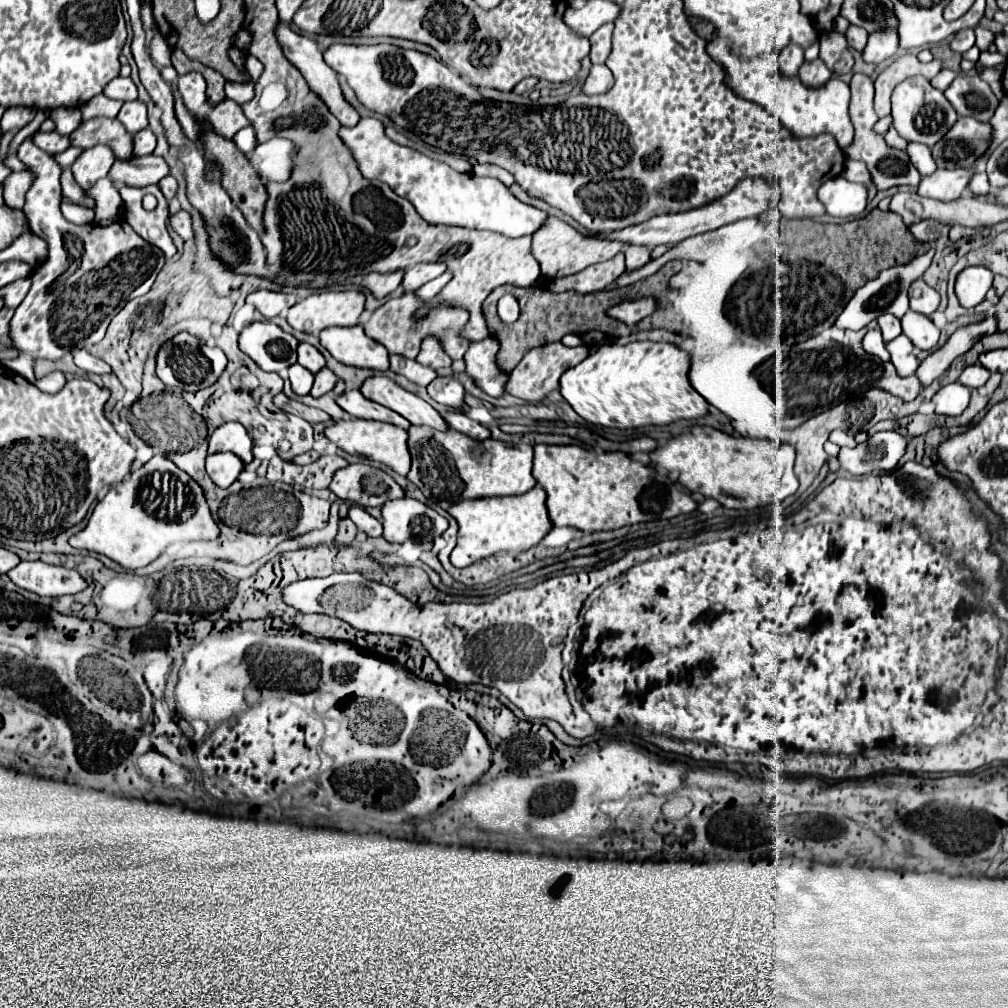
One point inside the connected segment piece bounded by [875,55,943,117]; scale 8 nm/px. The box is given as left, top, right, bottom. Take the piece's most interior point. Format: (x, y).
(907, 66)

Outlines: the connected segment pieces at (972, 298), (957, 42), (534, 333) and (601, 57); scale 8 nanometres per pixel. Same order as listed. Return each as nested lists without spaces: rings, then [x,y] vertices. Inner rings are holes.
[[[973,265],[961,271],[955,281],[955,293],[963,307],[977,307],[985,301],[987,291],[993,287],[993,273],[987,267]]]
[[[963,29],[955,35],[955,39],[951,41],[951,49],[957,53],[965,53],[967,49],[971,49],[975,45],[975,31],[973,29]]]
[[[641,279],[633,285],[627,285],[627,287],[619,287],[619,289],[611,289],[611,291],[597,291],[597,293],[577,293],[577,291],[565,291],[565,293],[553,293],[549,289],[539,289],[539,287],[527,287],[527,289],[519,289],[519,287],[511,287],[511,285],[501,285],[497,289],[493,289],[489,293],[489,297],[483,301],[483,315],[485,315],[485,321],[487,321],[487,327],[489,327],[489,333],[493,337],[499,339],[501,343],[501,349],[497,353],[497,367],[501,371],[511,371],[521,359],[523,355],[537,347],[537,345],[545,345],[545,343],[553,343],[553,341],[559,341],[563,335],[567,333],[575,333],[575,335],[583,335],[591,329],[601,329],[607,337],[625,337],[629,333],[635,333],[635,331],[647,331],[647,329],[665,329],[665,319],[667,319],[667,307],[671,307],[671,301],[667,299],[667,289],[665,291],[659,291],[659,293],[651,293],[657,301],[659,301],[659,309],[655,315],[643,319],[641,323],[637,323],[635,327],[627,327],[623,321],[617,321],[617,319],[611,319],[607,317],[607,307],[615,301],[621,301],[621,299],[635,299],[635,297],[643,297],[647,295],[647,279]],[[505,293],[511,293],[515,295],[515,299],[519,301],[521,305],[521,315],[519,319],[513,323],[513,325],[505,325],[499,315],[497,315],[497,301],[499,297],[503,297]]]
[[[606,23],[601,26],[599,31],[595,31],[595,35],[591,35],[591,39],[589,39],[591,41],[591,53],[589,53],[589,57],[591,57],[593,63],[605,63],[605,59],[609,57],[613,45],[613,41],[611,41],[613,31],[614,23]]]

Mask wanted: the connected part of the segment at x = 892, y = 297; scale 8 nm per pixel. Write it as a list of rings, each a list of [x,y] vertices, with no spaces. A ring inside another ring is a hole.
[[[931,247],[931,251],[927,251],[927,253],[921,255],[919,259],[913,259],[913,261],[907,263],[907,265],[897,265],[897,267],[891,267],[891,269],[885,269],[885,271],[879,273],[877,279],[873,279],[871,283],[865,283],[865,285],[853,295],[853,299],[847,303],[847,307],[843,309],[843,313],[837,317],[835,327],[859,331],[859,329],[867,327],[871,321],[879,319],[879,315],[885,315],[885,313],[891,313],[891,315],[895,315],[895,317],[901,319],[901,317],[909,311],[907,289],[909,289],[909,285],[911,285],[915,279],[919,279],[919,277],[925,273],[925,269],[931,265],[933,253],[935,253],[935,249]]]

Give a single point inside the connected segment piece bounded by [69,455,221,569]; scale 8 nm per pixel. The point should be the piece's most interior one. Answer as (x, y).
(159, 504)

